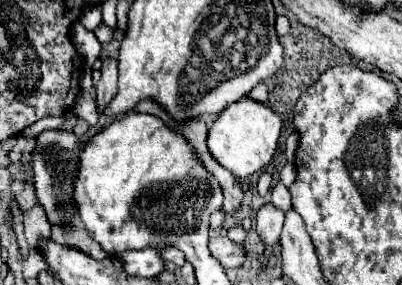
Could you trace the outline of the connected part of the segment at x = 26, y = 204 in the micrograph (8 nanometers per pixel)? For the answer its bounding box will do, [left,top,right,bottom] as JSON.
[16,181,38,213]

